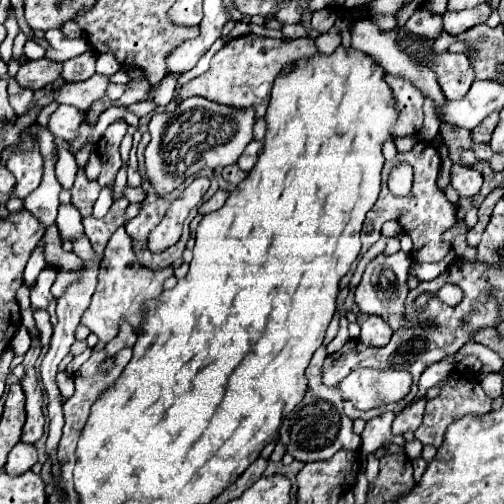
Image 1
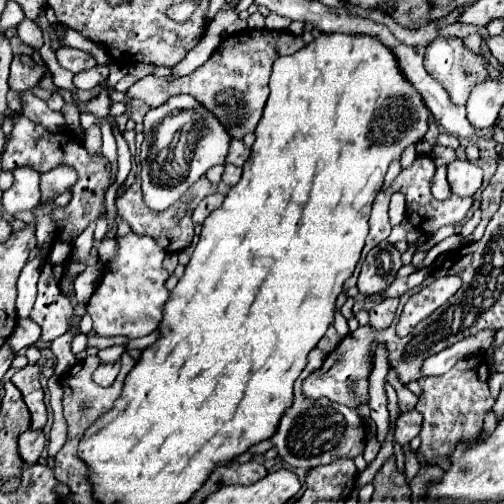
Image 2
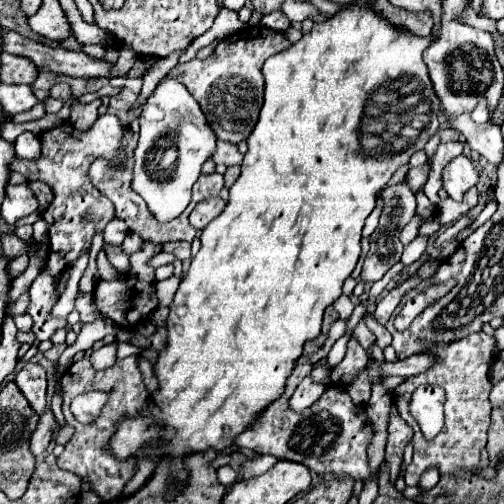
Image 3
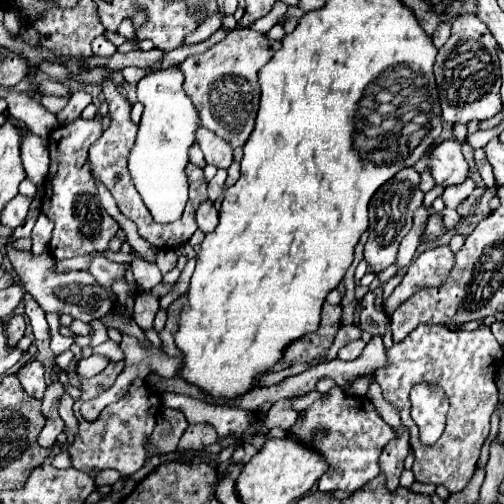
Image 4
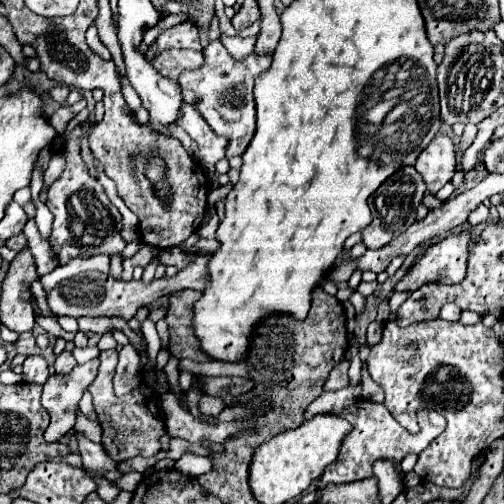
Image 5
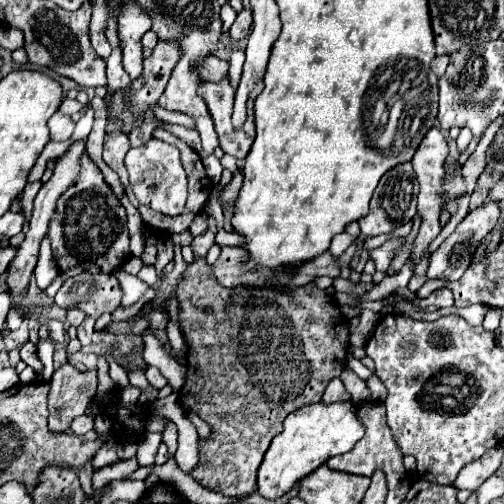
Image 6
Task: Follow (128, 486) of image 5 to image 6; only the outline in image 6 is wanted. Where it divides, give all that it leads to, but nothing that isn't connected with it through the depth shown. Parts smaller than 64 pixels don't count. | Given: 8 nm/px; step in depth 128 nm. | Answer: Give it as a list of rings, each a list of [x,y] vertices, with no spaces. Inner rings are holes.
[[[146,432],[144,437],[138,443],[138,450],[136,457],[139,463],[139,466],[153,467],[154,460],[159,448],[160,443],[162,442],[163,433],[160,432]]]

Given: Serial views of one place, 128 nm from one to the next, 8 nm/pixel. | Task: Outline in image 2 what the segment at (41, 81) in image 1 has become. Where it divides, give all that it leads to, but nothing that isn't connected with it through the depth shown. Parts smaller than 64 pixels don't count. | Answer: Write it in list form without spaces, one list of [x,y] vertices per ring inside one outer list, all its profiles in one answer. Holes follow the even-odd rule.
[[[14,56],[12,58],[12,66],[10,66],[10,88],[24,92],[24,90],[32,90],[38,80],[42,78],[44,68],[40,64],[36,64],[30,56]],[[112,61],[106,65],[96,65],[94,68],[84,70],[74,75],[73,84],[81,90],[90,90],[109,76]]]

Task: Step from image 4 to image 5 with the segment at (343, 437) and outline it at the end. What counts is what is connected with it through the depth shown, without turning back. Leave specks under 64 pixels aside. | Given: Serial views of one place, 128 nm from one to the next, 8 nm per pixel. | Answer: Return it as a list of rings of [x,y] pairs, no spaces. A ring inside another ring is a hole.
[[[366,398],[356,400],[352,406],[348,406],[340,416],[344,416],[354,430],[348,434],[348,440],[344,440],[340,454],[335,462],[326,467],[320,480],[320,486],[324,484],[340,484],[340,482],[352,482],[352,480],[362,480],[372,476],[372,464],[376,460],[392,460],[398,472],[402,474],[400,462],[408,454],[420,454],[442,430],[444,430],[444,418],[434,412],[434,410],[420,410],[418,412],[418,422],[420,422],[420,432],[418,434],[408,434],[396,420],[390,416],[390,412],[384,408],[384,404],[370,402]]]

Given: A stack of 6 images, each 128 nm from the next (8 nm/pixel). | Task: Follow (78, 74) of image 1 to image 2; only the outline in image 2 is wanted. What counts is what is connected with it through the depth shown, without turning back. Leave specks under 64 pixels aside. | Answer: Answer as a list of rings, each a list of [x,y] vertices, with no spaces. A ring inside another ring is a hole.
[[[66,46],[58,48],[56,50],[56,58],[58,58],[62,68],[66,68],[66,70],[70,70],[74,74],[96,66],[96,58],[92,54],[86,54],[86,52],[76,50],[76,48],[66,48]]]

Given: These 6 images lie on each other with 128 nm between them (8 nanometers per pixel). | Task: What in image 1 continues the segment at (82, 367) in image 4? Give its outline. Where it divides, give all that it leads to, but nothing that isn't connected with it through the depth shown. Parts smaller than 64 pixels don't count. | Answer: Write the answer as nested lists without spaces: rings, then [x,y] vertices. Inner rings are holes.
[[[122,324],[118,336],[116,336],[114,340],[110,340],[104,350],[116,354],[116,352],[120,352],[120,350],[124,350],[124,348],[132,348],[134,342],[136,342],[136,334],[134,334],[132,326],[130,326],[130,324]]]

